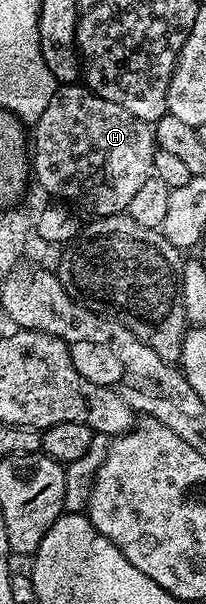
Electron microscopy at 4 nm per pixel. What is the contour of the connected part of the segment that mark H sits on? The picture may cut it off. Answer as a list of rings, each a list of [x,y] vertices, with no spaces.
[[[82,83],[74,85],[60,84],[56,88],[45,115],[34,122],[33,133],[33,177],[53,198],[64,197],[75,205],[84,205],[92,209],[95,217],[114,217],[122,214],[129,207],[129,199],[141,188],[145,179],[153,176],[155,168],[155,131],[152,122],[137,119],[125,107],[101,99],[93,90]]]

